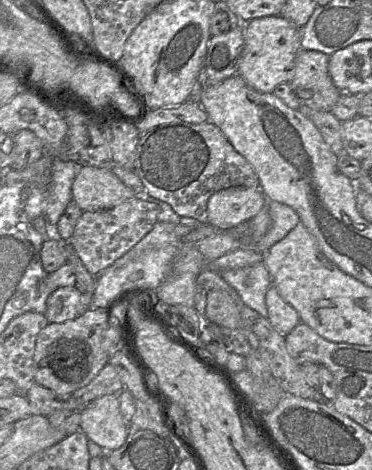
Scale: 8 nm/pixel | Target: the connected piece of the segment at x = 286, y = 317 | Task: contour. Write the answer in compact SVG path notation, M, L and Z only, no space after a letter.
M271 285L265 296L268 319L273 328L285 336L299 324L299 313L288 304L279 294L274 285Z

